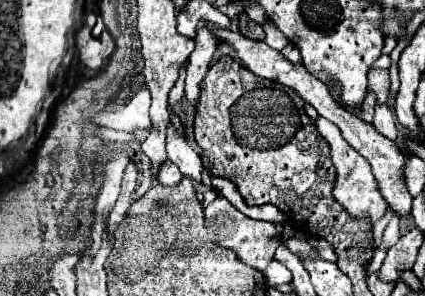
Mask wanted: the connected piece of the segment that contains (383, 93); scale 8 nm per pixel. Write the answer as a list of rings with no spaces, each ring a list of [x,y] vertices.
[[[371,70],[369,92],[377,94],[377,104],[385,104],[389,96],[389,70]]]

